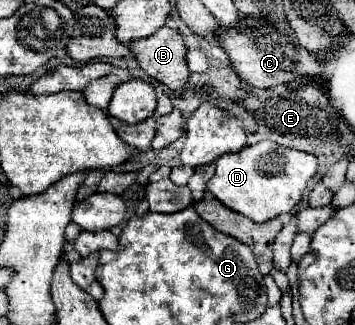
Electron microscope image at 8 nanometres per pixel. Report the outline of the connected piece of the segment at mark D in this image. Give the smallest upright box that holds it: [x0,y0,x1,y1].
[207,140,317,222]

